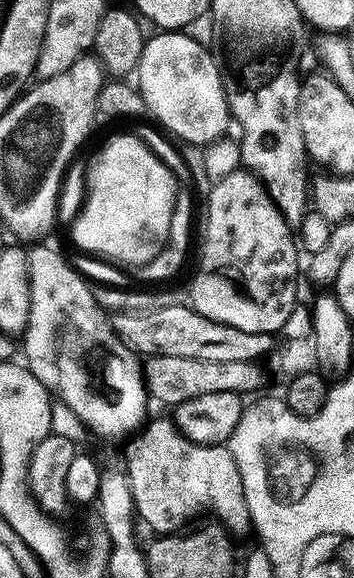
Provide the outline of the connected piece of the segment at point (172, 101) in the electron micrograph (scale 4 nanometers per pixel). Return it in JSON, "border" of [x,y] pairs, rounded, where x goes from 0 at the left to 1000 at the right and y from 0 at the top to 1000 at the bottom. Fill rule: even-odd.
{"border":[[[452,54],[407,74],[395,109],[379,121],[407,187],[480,228],[542,251],[585,254],[619,246],[650,216],[638,140],[610,106],[520,54]]]}

